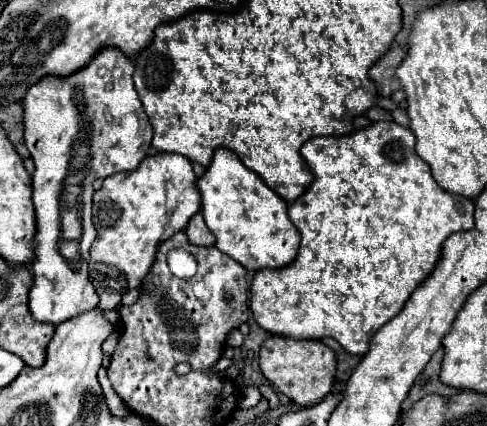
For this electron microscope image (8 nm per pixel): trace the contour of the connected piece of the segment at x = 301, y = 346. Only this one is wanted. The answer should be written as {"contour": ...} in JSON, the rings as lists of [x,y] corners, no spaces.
{"contour":[[[273,335],[261,347],[261,371],[265,379],[293,403],[301,407],[313,407],[323,401],[333,389],[337,361],[335,353],[321,341],[295,341],[289,337]]]}

